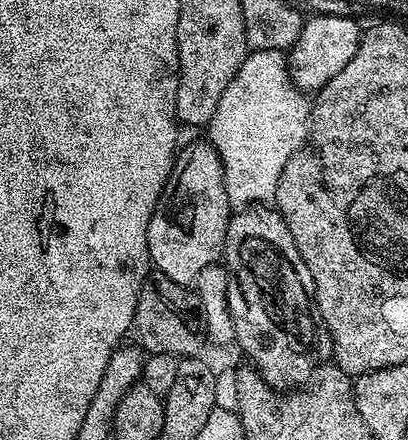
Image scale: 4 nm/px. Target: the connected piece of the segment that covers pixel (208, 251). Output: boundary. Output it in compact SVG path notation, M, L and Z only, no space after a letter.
M208 141L189 143L186 147L184 144L173 160L169 179L153 211L151 225L147 225L147 249L150 264L160 274L171 277L171 281L186 285L192 284L207 265L218 262L222 258L230 214L231 204L225 188L225 170L219 153Z

